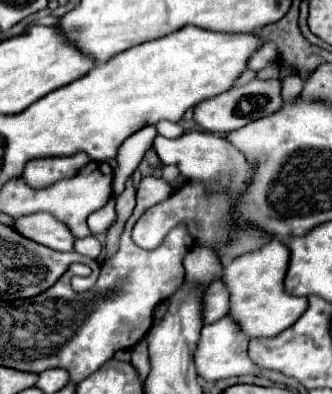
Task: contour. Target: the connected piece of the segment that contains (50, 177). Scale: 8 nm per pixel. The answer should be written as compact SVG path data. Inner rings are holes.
M75 154L65 158L41 158L27 162L21 178L31 188L47 188L59 180L75 176L89 162L87 154Z

